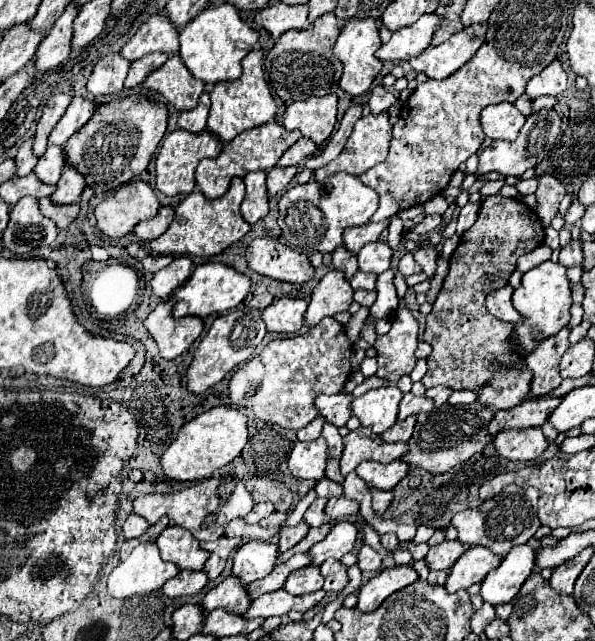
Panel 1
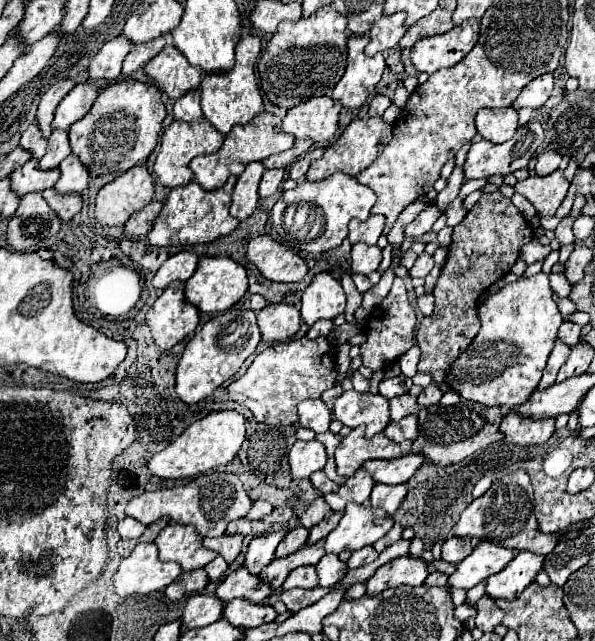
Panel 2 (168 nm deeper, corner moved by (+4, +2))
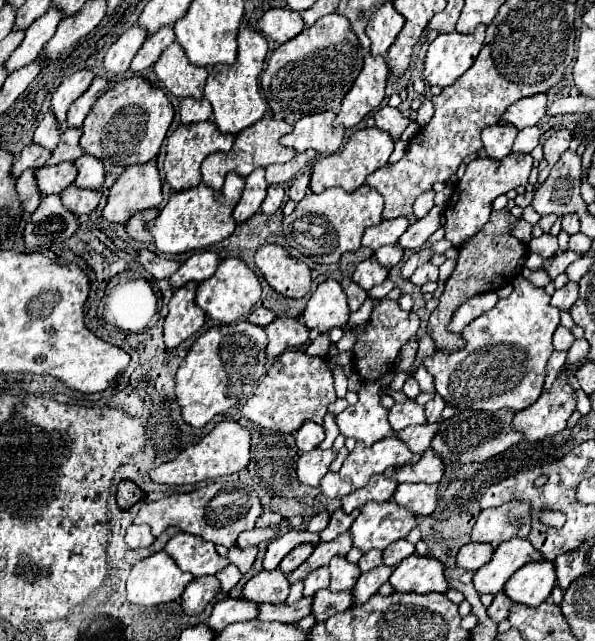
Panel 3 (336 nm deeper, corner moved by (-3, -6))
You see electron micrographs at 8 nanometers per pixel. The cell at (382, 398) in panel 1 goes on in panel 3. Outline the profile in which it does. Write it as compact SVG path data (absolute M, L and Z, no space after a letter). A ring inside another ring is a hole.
M364 382L358 392L358 402L336 416L336 424L344 436L362 440L366 446L392 434L388 410L380 404L380 382Z

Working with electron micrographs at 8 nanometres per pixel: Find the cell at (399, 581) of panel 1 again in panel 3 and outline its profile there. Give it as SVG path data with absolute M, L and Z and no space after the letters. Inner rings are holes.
M408 556L406 560L402 560L390 580L392 588L396 592L414 592L414 594L428 594L428 592L446 592L448 584L446 584L446 576L444 576L444 566L434 560L434 558L426 558L426 556Z

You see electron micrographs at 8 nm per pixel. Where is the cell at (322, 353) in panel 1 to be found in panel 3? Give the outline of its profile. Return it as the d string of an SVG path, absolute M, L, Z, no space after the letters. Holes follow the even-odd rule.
M286 350L280 354L266 376L258 382L256 392L248 398L242 408L242 416L252 420L262 428L276 432L296 432L304 420L322 424L322 418L328 410L328 404L336 400L334 378L324 356L308 356L300 350Z

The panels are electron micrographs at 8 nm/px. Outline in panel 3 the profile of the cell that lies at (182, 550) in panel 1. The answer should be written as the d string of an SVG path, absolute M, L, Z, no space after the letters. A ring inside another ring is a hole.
M178 532L164 550L182 572L190 572L196 578L216 574L218 570L228 566L228 558L220 558L212 542L206 542L194 534Z

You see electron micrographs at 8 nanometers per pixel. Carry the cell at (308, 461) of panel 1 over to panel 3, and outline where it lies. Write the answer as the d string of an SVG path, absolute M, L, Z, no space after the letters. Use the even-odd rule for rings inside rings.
M314 448L312 452L304 452L298 458L298 480L308 486L318 486L320 478L328 472L332 460L336 458L334 450L322 450Z

